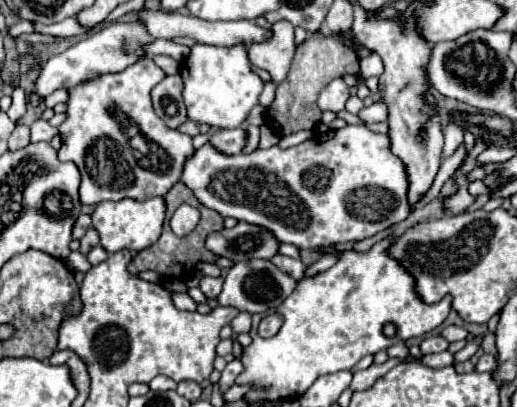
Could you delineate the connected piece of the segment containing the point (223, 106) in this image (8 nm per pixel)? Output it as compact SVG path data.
M195 44L189 58L181 64L181 78L185 82L183 100L187 116L193 122L205 122L217 128L237 128L245 122L251 108L257 104L263 90L263 80L253 72L245 44L237 46L209 46Z

